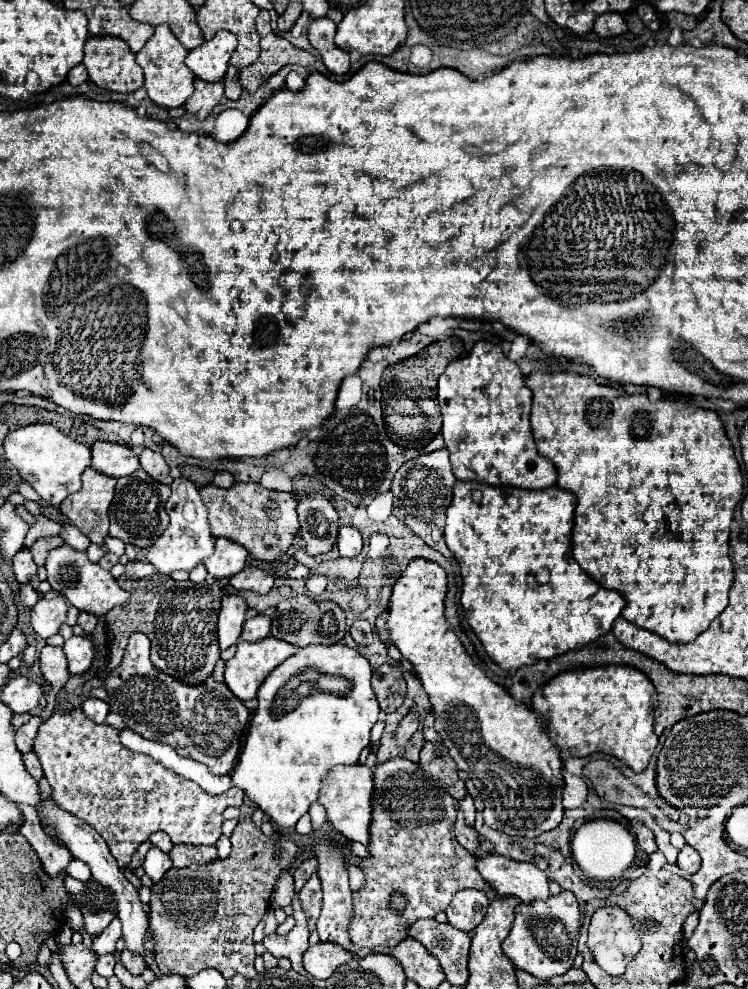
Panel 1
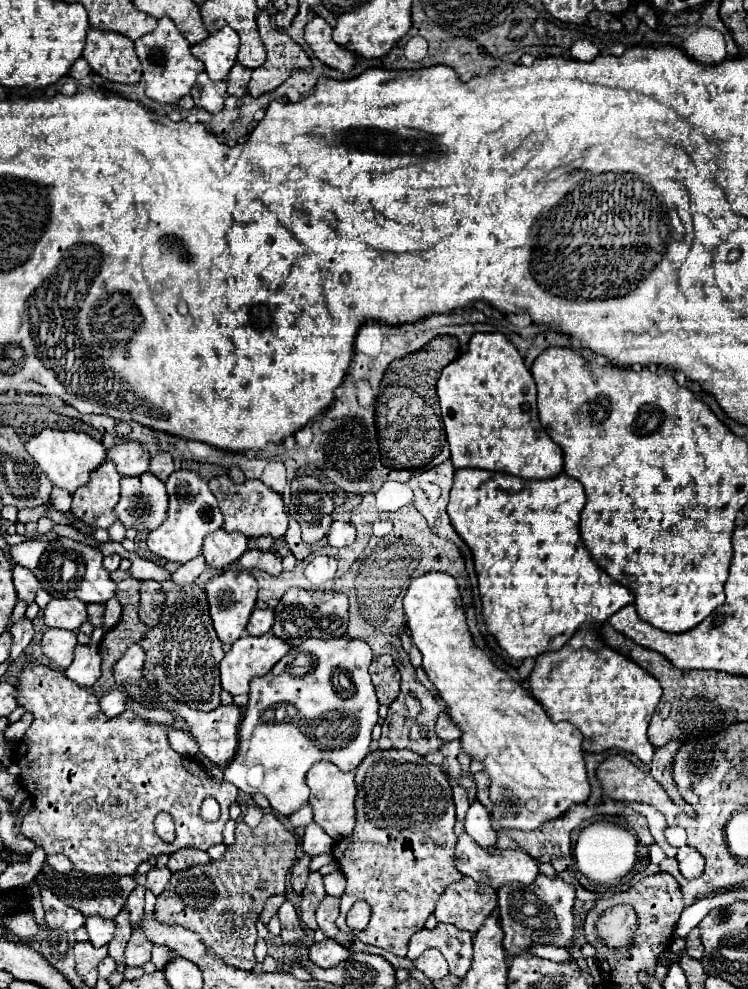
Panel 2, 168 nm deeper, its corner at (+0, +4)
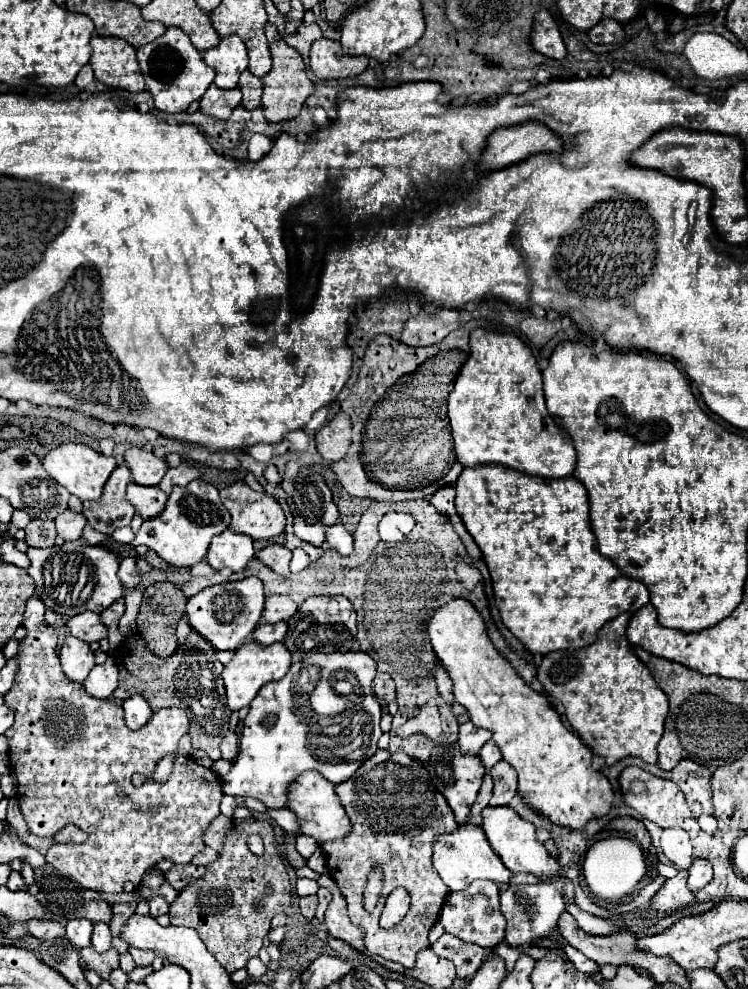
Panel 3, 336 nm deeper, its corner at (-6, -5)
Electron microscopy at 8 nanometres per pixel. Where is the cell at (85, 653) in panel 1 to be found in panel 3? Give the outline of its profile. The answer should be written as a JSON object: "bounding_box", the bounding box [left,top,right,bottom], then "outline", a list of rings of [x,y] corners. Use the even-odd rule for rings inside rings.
{"bounding_box":[84,655,118,699],"outline":[[[110,655],[104,665],[96,665],[90,671],[88,679],[84,681],[84,687],[86,687],[86,691],[92,697],[108,699],[114,693],[114,689],[118,687],[118,665],[116,665],[116,659]]]}

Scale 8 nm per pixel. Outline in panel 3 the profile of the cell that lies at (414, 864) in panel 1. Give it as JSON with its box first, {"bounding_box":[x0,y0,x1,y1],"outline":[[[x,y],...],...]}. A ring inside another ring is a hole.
{"bounding_box":[320,751,454,969],"outline":[[[376,751],[376,755],[370,757],[370,761],[366,761],[366,765],[362,765],[362,769],[354,773],[354,777],[350,777],[350,781],[336,785],[336,793],[352,823],[352,829],[342,839],[320,843],[322,851],[326,853],[328,871],[332,873],[332,879],[336,881],[342,897],[348,903],[350,921],[364,927],[366,949],[372,955],[380,955],[382,959],[412,969],[416,953],[422,947],[426,949],[430,945],[428,931],[438,921],[442,901],[450,891],[432,865],[432,845],[438,833],[448,833],[450,829],[454,829],[454,813],[442,793],[432,787],[424,765],[408,757],[406,753]],[[422,811],[430,811],[430,815],[424,815]],[[376,865],[384,869],[386,879],[376,909],[368,913],[362,907],[362,891],[368,873]],[[396,887],[404,887],[410,893],[410,911],[398,923],[398,927],[380,929],[378,919],[384,909],[386,897]]]}

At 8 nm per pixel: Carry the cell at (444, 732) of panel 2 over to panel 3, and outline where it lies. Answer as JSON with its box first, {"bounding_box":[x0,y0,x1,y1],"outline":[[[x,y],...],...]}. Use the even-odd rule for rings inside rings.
{"bounding_box":[458,721,492,753],"outline":[[[472,721],[460,725],[460,733],[458,733],[458,745],[462,753],[480,753],[482,745],[492,737],[492,733],[488,729],[476,727]]]}

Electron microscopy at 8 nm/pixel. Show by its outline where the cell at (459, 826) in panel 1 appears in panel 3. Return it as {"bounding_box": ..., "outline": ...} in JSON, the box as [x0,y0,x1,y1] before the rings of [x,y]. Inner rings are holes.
{"bounding_box":[428,743,484,823],"outline":[[[438,743],[434,749],[432,749],[432,755],[430,755],[430,761],[428,761],[428,773],[430,773],[430,779],[434,783],[434,787],[446,797],[450,809],[454,811],[454,817],[458,823],[462,821],[468,821],[468,813],[470,813],[470,807],[472,803],[476,801],[476,795],[478,795],[478,789],[482,785],[482,777],[484,777],[484,765],[480,761],[480,755],[466,755],[466,753],[460,753],[460,747],[458,743]]]}

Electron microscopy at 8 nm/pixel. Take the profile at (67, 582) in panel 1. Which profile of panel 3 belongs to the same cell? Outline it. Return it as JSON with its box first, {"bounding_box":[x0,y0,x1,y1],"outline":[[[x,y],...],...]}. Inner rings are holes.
{"bounding_box":[28,537,124,617],"outline":[[[84,537],[68,541],[62,547],[34,549],[28,547],[30,567],[28,573],[36,581],[36,595],[42,603],[62,617],[74,617],[84,611],[102,613],[114,601],[124,597],[124,585],[118,579],[120,559],[104,547],[88,545]]]}

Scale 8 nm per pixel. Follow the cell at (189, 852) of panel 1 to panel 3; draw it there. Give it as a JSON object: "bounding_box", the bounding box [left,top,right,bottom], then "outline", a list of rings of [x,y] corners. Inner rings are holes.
{"bounding_box":[166,863,206,891],"outline":[[[188,863],[188,865],[174,865],[170,871],[166,871],[166,881],[176,889],[182,891],[182,887],[190,885],[192,881],[200,879],[206,873],[204,867]]]}

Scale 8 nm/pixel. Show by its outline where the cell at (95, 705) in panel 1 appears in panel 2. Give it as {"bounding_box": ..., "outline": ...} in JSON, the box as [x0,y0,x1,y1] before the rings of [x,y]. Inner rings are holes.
{"bounding_box":[100,688,126,718],"outline":[[[114,688],[110,690],[108,694],[104,694],[100,698],[100,710],[108,716],[108,718],[114,718],[114,716],[120,716],[124,712],[124,700],[126,700],[126,692]]]}

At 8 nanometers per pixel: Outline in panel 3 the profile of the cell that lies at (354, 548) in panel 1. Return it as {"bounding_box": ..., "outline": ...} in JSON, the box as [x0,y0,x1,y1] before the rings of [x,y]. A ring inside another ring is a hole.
{"bounding_box":[326,523,354,555],"outline":[[[336,523],[330,529],[326,529],[326,543],[330,545],[330,549],[338,551],[340,555],[352,553],[352,541],[354,541],[352,535],[346,531],[342,523]]]}

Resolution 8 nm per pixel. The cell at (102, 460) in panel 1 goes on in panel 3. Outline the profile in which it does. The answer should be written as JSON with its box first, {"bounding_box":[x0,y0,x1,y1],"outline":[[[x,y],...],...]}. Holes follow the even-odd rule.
{"bounding_box":[126,447,168,485],"outline":[[[140,447],[126,451],[126,465],[132,471],[132,481],[138,485],[158,485],[168,471],[168,463],[164,459]]]}

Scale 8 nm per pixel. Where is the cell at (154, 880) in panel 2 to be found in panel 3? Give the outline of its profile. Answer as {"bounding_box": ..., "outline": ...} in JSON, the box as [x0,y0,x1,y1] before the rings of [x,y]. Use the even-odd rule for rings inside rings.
{"bounding_box":[148,897,168,917],"outline":[[[154,897],[148,903],[150,903],[150,917],[158,917],[158,915],[168,913],[168,903],[164,897]]]}

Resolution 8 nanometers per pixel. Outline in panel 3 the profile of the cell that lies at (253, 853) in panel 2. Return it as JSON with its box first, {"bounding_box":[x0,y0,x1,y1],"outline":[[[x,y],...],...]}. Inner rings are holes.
{"bounding_box":[170,821,290,971],"outline":[[[234,821],[232,829],[226,833],[224,837],[224,849],[218,853],[220,857],[206,865],[206,875],[198,881],[194,881],[194,885],[188,885],[182,893],[178,893],[176,901],[170,905],[170,923],[172,925],[184,925],[184,927],[192,927],[198,931],[202,943],[208,947],[208,951],[216,957],[216,961],[228,971],[236,971],[246,967],[250,957],[256,957],[258,951],[262,949],[262,941],[270,931],[270,921],[276,913],[286,913],[290,907],[290,879],[288,879],[288,871],[284,865],[284,857],[276,845],[276,837],[274,837],[274,829],[268,821]],[[248,835],[260,835],[264,839],[263,855],[256,857],[250,853],[246,839]],[[266,887],[270,887],[274,893],[266,895]],[[264,899],[264,909],[262,911],[254,911],[254,901]]]}

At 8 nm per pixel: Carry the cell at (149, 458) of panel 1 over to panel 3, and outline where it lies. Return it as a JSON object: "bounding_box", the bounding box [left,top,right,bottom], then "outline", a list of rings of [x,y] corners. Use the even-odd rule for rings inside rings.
{"bounding_box":[160,461,200,493],"outline":[[[182,461],[178,467],[168,469],[168,473],[164,475],[164,479],[162,479],[160,487],[162,487],[162,491],[164,491],[164,493],[170,493],[174,485],[186,487],[186,485],[188,485],[190,481],[194,481],[194,479],[200,479],[200,471],[198,471],[194,465],[190,465],[190,463],[186,463],[186,461]]]}

